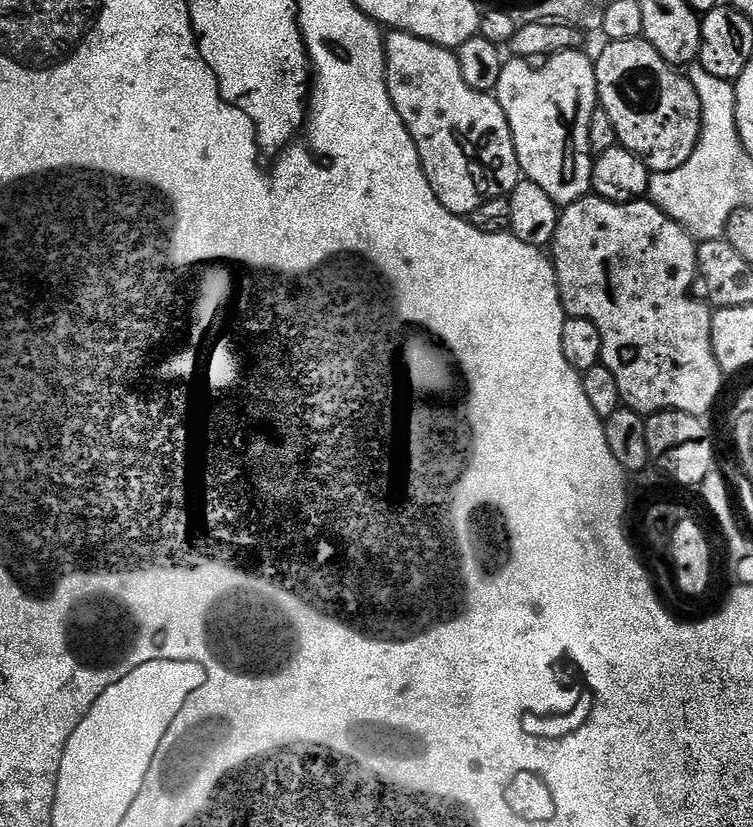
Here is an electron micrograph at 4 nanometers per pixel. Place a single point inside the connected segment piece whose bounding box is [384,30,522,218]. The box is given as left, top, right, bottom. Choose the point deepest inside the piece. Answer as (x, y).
(464, 140)

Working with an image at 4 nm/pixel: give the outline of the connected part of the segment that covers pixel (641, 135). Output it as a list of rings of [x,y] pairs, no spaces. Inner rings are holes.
[[[613,40],[605,43],[600,57],[595,57],[596,91],[599,107],[607,114],[612,123],[615,139],[623,147],[630,149],[636,156],[644,159],[653,173],[673,172],[678,170],[694,154],[700,142],[700,129],[704,111],[700,108],[700,99],[694,90],[691,80],[683,71],[665,62],[662,54],[654,50],[647,40]]]

